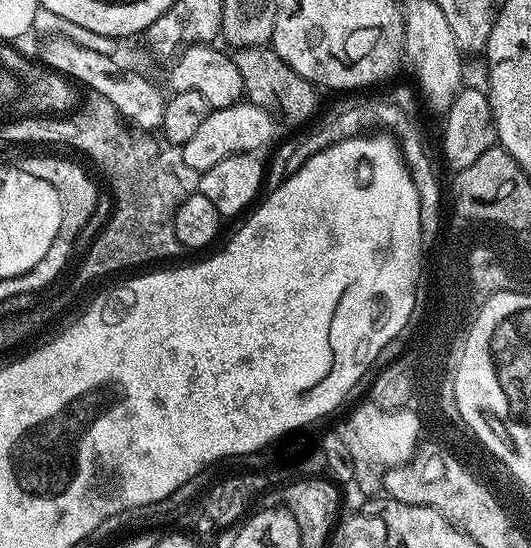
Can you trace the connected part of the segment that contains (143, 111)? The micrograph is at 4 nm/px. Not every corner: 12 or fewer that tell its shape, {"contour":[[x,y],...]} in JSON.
{"contour":[[46,38],[42,64],[113,102],[134,128],[160,128],[166,96],[114,56]]}

